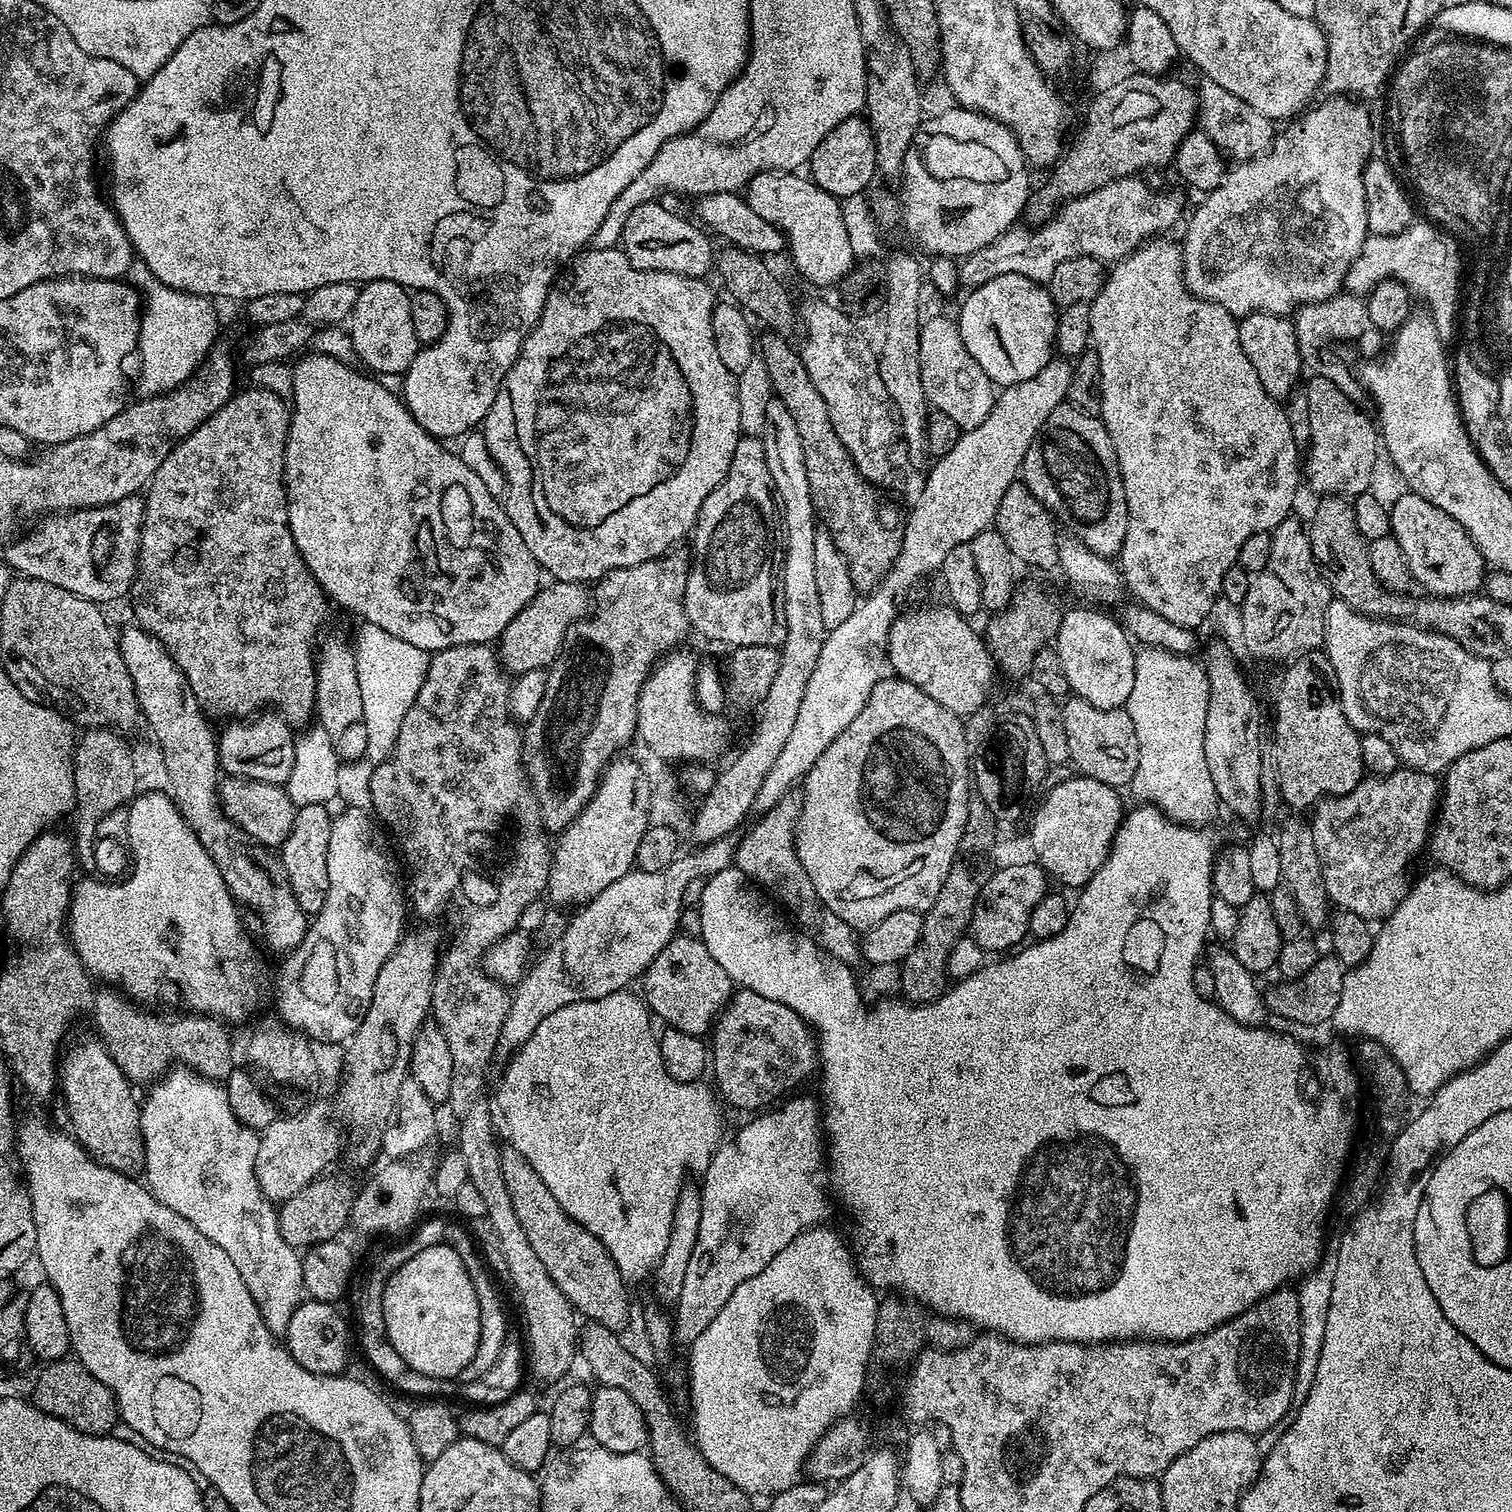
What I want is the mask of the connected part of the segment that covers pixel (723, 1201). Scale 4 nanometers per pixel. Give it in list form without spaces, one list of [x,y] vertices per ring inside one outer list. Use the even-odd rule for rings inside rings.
[[[795,1096],[781,1112],[764,1110],[755,1115],[754,1120],[733,1134],[732,1140],[725,1139],[703,1165],[704,1181],[698,1184],[701,1221],[697,1241],[683,1279],[681,1297],[674,1307],[677,1345],[691,1346],[698,1334],[718,1318],[722,1306],[730,1302],[730,1294],[742,1282],[762,1274],[805,1228],[815,1228],[827,1221],[822,1108],[808,1096]]]

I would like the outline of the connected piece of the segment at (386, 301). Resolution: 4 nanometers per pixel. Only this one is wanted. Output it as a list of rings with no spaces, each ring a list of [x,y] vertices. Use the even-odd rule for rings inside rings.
[[[370,280],[360,288],[346,329],[352,336],[355,359],[361,360],[365,369],[373,368],[368,370],[376,374],[398,374],[407,372],[410,362],[414,362],[422,346],[414,334],[409,295],[409,289],[389,280]]]

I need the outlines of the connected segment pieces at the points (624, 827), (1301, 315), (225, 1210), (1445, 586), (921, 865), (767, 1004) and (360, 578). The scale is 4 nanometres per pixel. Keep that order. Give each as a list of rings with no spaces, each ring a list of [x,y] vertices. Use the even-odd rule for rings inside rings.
[[[613,759],[604,769],[596,793],[588,799],[588,804],[577,814],[574,822],[559,833],[560,841],[555,841],[546,889],[547,899],[552,899],[553,905],[583,906],[602,894],[610,882],[618,882],[618,878],[633,871],[638,842],[642,842],[642,834],[646,834],[649,826],[648,811],[653,787],[636,760],[620,759]]]
[[[1337,294],[1322,302],[1301,304],[1294,313],[1294,323],[1301,361],[1307,367],[1309,364],[1313,373],[1330,378],[1330,382],[1334,382],[1334,386],[1338,386],[1338,390],[1342,390],[1342,394],[1346,394],[1346,398],[1357,402],[1363,401],[1366,392],[1357,373],[1353,369],[1351,372],[1347,362],[1342,357],[1336,356],[1336,348],[1332,344],[1340,344],[1343,340],[1357,340],[1362,351],[1372,352],[1368,354],[1376,354],[1381,351],[1382,336],[1370,322],[1367,303],[1359,296]]]
[[[169,1071],[147,1092],[148,1097],[145,1100],[143,1097],[140,1104],[140,1129],[144,1135],[142,1172],[148,1175],[148,1191],[158,1198],[158,1202],[162,1202],[162,1206],[170,1206],[174,1214],[182,1214],[182,1218],[186,1218],[186,1222],[190,1222],[200,1233],[206,1234],[214,1246],[222,1246],[222,1250],[230,1254],[266,1326],[277,1334],[287,1333],[290,1316],[306,1296],[302,1278],[304,1261],[301,1253],[291,1248],[286,1238],[282,1238],[276,1217],[277,1205],[267,1200],[258,1186],[256,1159],[260,1138],[257,1129],[248,1128],[234,1114],[223,1083],[209,1080],[199,1072]]]
[[[1411,490],[1405,491],[1405,496],[1400,496],[1396,501],[1391,501],[1390,511],[1392,513],[1392,531],[1398,546],[1402,546],[1402,554],[1406,554],[1406,562],[1410,566],[1410,574],[1417,585],[1421,584],[1425,593],[1433,596],[1446,596],[1449,598],[1463,598],[1471,596],[1481,591],[1486,575],[1486,565],[1484,556],[1474,546],[1470,534],[1446,510],[1438,510],[1426,498],[1422,498],[1418,493]]]
[[[882,678],[876,683],[874,690],[870,690],[868,704],[862,706],[862,714],[858,714],[858,718],[854,718],[854,722],[850,722],[850,726],[846,726],[846,730],[842,730],[834,742],[830,742],[830,746],[814,762],[813,768],[803,776],[802,810],[796,823],[798,862],[802,862],[802,870],[806,870],[806,874],[810,874],[810,882],[814,882],[817,901],[856,930],[870,929],[882,922],[882,918],[898,910],[914,910],[923,914],[930,910],[930,906],[934,906],[938,890],[942,890],[942,882],[946,882],[946,874],[950,874],[950,866],[958,854],[958,842],[962,842],[968,817],[970,753],[966,746],[964,720],[946,710],[946,706],[934,702],[934,698],[918,690],[918,686],[899,678],[888,679]]]
[[[740,988],[733,991],[728,1005],[720,1013],[710,1032],[710,1076],[716,1079],[714,1088],[722,1097],[725,1105],[733,1104],[736,1108],[745,1108],[748,1114],[769,1107],[771,1100],[779,1096],[787,1097],[808,1075],[818,1068],[818,1041],[801,1016],[794,1014],[790,1006],[782,1002],[774,1002],[774,998],[762,998],[762,994],[754,994],[754,990]]]
[[[321,354],[301,355],[295,361],[296,368],[291,369],[292,389],[290,391],[290,423],[288,425],[288,441],[286,442],[286,450],[284,451],[284,489],[288,495],[288,521],[290,522],[290,534],[294,534],[294,542],[298,546],[298,550],[302,554],[302,558],[306,562],[306,566],[310,570],[310,574],[314,574],[314,578],[320,583],[324,589],[326,596],[330,597],[333,605],[341,604],[344,608],[349,608],[352,612],[357,612],[365,624],[373,624],[382,630],[386,630],[386,634],[394,634],[394,638],[403,638],[406,642],[410,642],[410,646],[418,646],[423,652],[429,654],[440,652],[444,648],[450,646],[462,646],[463,644],[487,644],[491,645],[502,634],[502,630],[506,630],[506,626],[514,618],[514,614],[518,614],[518,610],[522,610],[535,598],[536,593],[542,587],[542,569],[540,563],[534,558],[534,554],[530,554],[530,550],[526,550],[526,542],[522,542],[522,538],[518,534],[518,530],[514,530],[514,522],[510,522],[510,518],[504,512],[504,505],[495,495],[492,495],[487,489],[485,482],[474,471],[466,466],[466,462],[460,460],[459,455],[455,451],[452,452],[448,448],[443,448],[441,441],[437,437],[432,436],[422,426],[418,426],[418,422],[410,414],[410,410],[404,405],[403,399],[399,395],[386,390],[386,387],[380,384],[379,379],[373,378],[371,375],[365,374],[363,371],[355,372],[351,363],[344,363],[335,360],[332,356]]]

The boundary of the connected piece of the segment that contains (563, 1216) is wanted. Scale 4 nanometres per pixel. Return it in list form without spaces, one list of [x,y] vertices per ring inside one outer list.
[[[511,1146],[501,1147],[500,1161],[506,1190],[510,1190],[510,1202],[514,1202],[514,1214],[518,1214],[526,1238],[530,1238],[530,1246],[534,1246],[534,1254],[538,1254],[542,1266],[546,1266],[546,1274],[554,1278],[558,1290],[566,1294],[573,1309],[583,1319],[585,1316],[585,1321],[620,1330],[628,1320],[629,1285],[622,1278],[614,1258],[610,1258],[606,1246],[558,1206],[558,1198],[546,1190],[546,1182],[538,1178],[534,1166],[526,1162],[520,1151]]]

